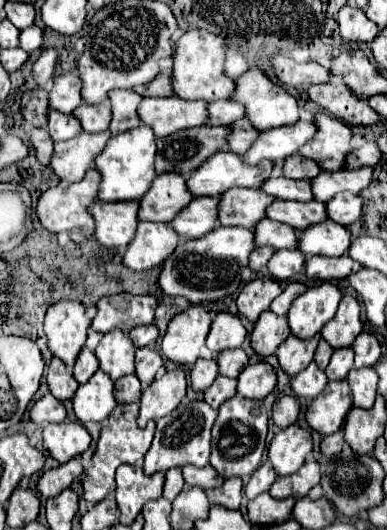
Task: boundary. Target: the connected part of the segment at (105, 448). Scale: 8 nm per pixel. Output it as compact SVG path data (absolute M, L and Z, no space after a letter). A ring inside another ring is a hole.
M120 404L116 406L116 410L110 414L108 418L108 428L102 428L96 452L94 452L94 464L92 468L86 472L82 488L84 488L84 498L90 504L98 504L100 500L104 500L106 496L110 496L116 488L116 482L112 480L116 468L120 464L136 464L142 462L144 454L148 452L152 438L154 438L154 422L150 422L146 428L138 428L136 424L138 418L138 404Z

